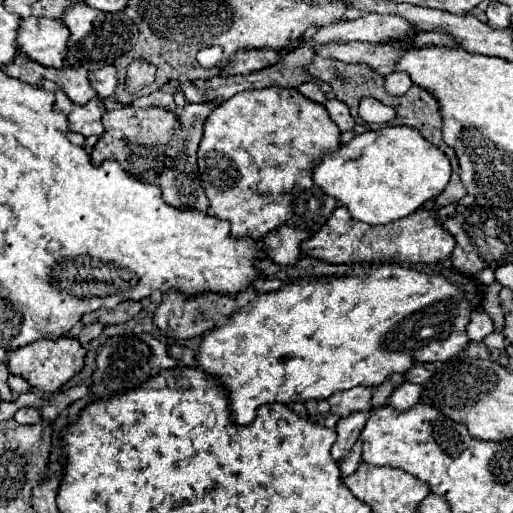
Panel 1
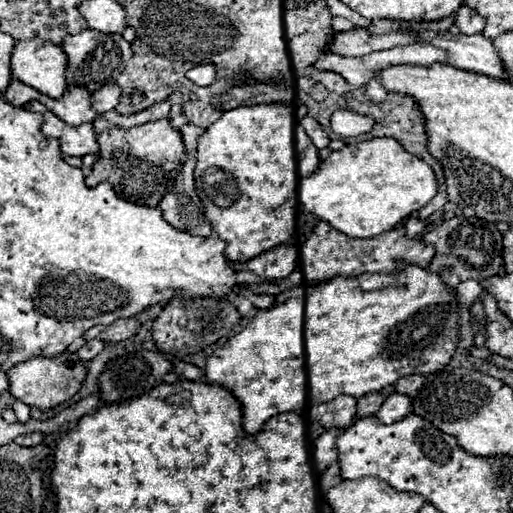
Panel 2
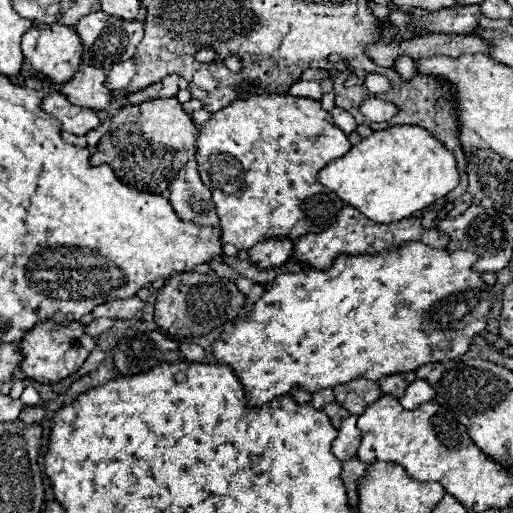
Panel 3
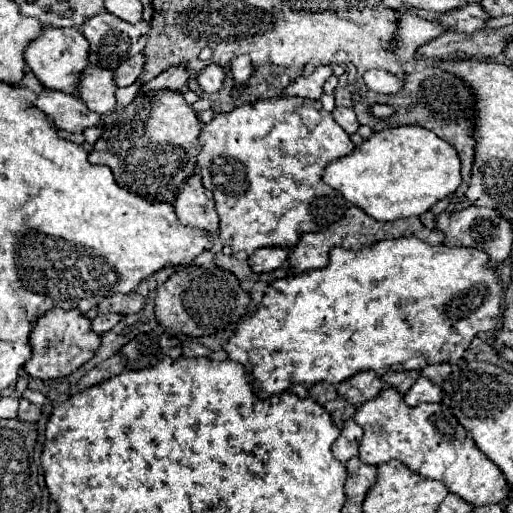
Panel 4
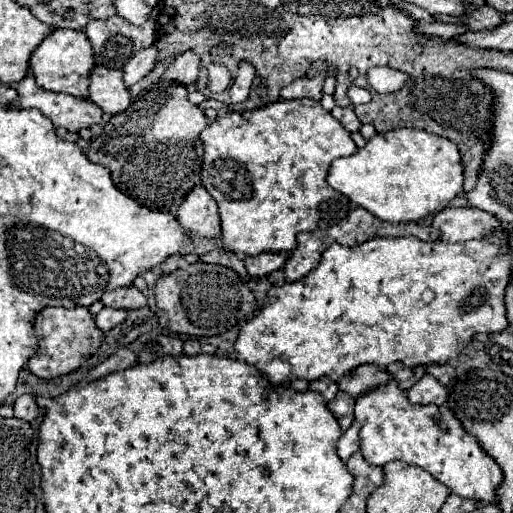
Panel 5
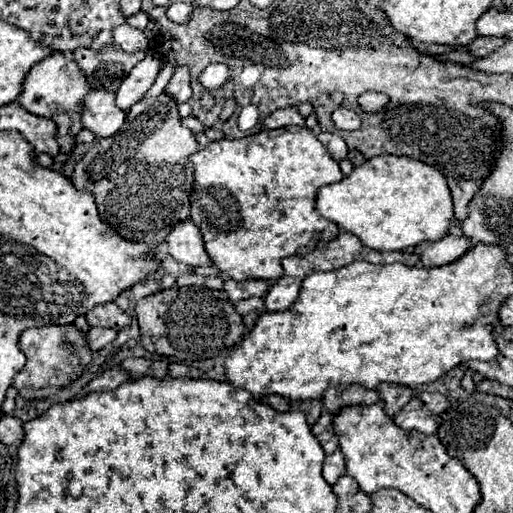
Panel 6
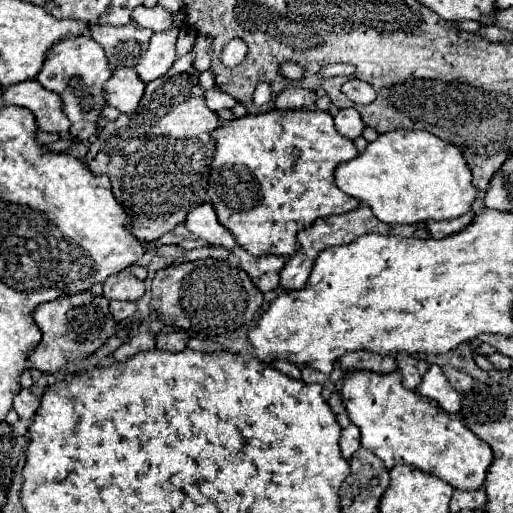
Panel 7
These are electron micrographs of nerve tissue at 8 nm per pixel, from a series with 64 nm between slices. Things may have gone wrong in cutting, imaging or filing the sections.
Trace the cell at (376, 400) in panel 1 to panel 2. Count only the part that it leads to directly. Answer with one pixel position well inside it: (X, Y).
(367, 406)

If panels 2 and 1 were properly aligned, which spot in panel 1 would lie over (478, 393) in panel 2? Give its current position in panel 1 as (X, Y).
(492, 383)

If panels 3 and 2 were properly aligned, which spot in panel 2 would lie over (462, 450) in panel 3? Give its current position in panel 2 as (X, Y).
(451, 461)

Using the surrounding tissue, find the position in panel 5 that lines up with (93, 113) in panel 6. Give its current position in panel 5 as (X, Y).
(107, 89)

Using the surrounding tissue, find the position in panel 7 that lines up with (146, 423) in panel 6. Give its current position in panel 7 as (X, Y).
(162, 399)

